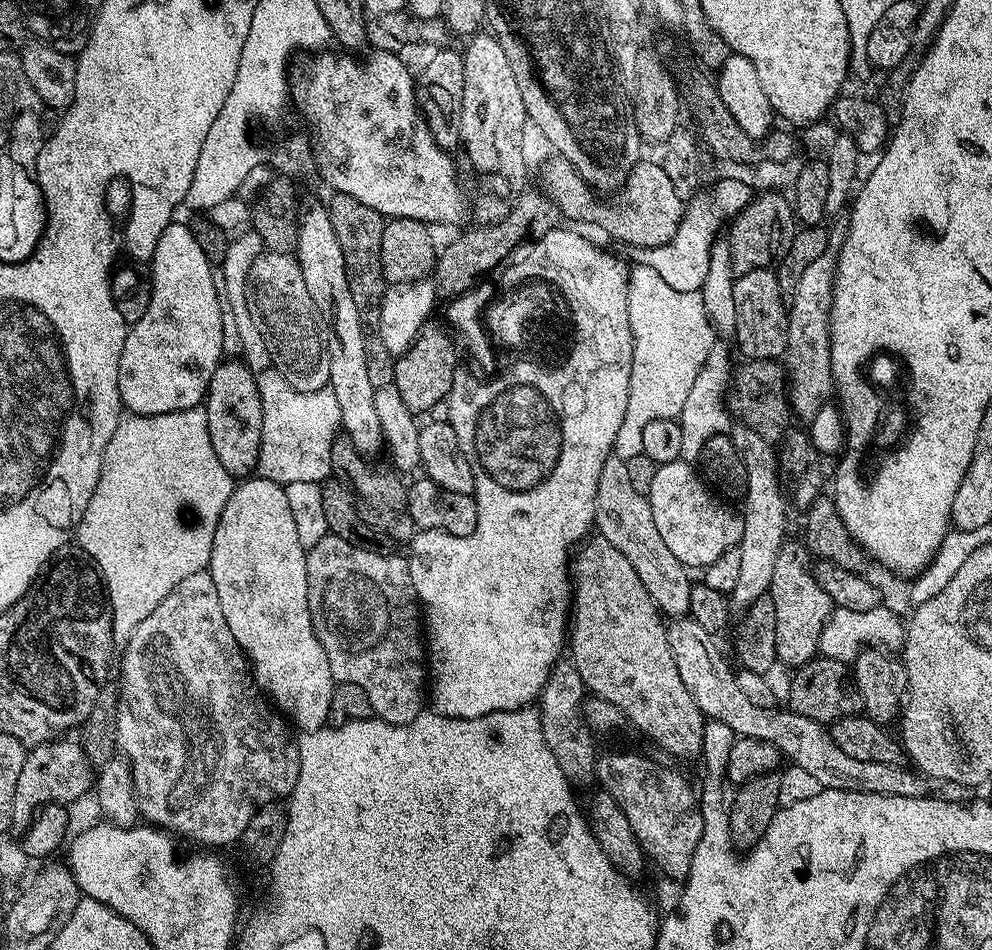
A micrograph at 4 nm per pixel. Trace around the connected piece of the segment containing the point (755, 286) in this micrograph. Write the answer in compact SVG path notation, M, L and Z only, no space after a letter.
M772 268L750 270L750 274L742 274L734 279L734 314L736 326L734 337L740 347L741 357L750 360L779 361L786 350L786 334L788 333L788 306L783 304L782 290L778 286L778 278Z

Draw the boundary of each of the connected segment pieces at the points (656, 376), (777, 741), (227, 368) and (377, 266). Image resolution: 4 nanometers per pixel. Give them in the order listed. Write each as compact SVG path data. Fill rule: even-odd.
M633 267L628 277L628 313L632 331L632 365L630 366L630 388L626 398L626 418L618 426L618 438L614 438L613 453L618 458L629 460L642 453L642 432L650 422L677 419L690 398L694 378L710 354L710 348L718 340L718 333L708 323L704 297L700 292L683 293L666 286L652 268Z
M676 618L667 625L667 629L678 674L682 674L682 682L686 682L690 698L698 702L708 720L727 724L736 736L762 738L762 742L770 742L787 763L788 760L792 763L789 765L810 774L820 783L821 788L902 798L922 796L929 791L929 781L911 767L904 768L901 763L862 762L859 758L846 754L834 743L831 731L814 718L806 718L791 710L779 712L779 707L776 706L754 706L754 702L750 702L750 698L746 698L746 694L738 690L734 668L724 661L723 654L716 649L716 644L712 641L715 640L713 633L702 630L698 622L691 618Z
M228 359L217 366L210 378L210 386L206 397L206 427L210 430L212 452L218 454L220 467L228 469L229 477L248 478L256 472L256 463L260 460L260 439L264 433L266 404L262 399L261 385L260 388L256 385L257 377L254 373L239 359Z
M337 192L326 200L330 226L334 226L334 235L338 237L338 246L342 246L342 262L346 266L346 282L350 282L350 294L361 310L375 309L384 296L385 282L382 274L382 230L386 220L378 210L350 198L350 194Z

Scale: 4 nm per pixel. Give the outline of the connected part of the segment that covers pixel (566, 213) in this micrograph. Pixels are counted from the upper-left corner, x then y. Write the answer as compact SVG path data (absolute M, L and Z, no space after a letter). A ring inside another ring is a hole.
M553 155L551 159L545 162L540 172L539 187L556 203L565 221L585 220L588 224L597 224L606 235L642 250L662 246L674 237L678 224L682 222L685 201L678 198L663 163L641 159L630 170L622 190L611 198L601 198L580 177L578 170L574 170L569 160L558 155Z

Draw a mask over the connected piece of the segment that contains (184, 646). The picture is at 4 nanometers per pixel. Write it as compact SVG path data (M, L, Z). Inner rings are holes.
M205 570L191 572L190 578L182 578L178 586L174 586L170 594L166 594L162 602L158 602L154 610L146 614L145 620L138 625L138 630L134 630L128 643L123 645L122 652L124 657L120 660L120 680L118 679L120 701L116 707L116 747L132 768L132 789L141 817L149 825L162 828L181 841L184 839L192 844L201 844L204 847L201 849L204 850L220 850L216 848L224 848L227 844L235 845L246 830L246 822L254 818L258 809L291 797L300 773L300 751L293 729L286 723L285 717L274 710L273 705L256 687L248 658L241 652L238 642L234 642L230 626L226 626L226 618L222 615L222 606L218 603L218 589L214 587L212 575Z

